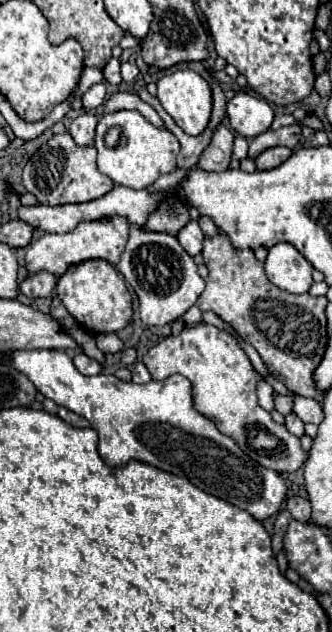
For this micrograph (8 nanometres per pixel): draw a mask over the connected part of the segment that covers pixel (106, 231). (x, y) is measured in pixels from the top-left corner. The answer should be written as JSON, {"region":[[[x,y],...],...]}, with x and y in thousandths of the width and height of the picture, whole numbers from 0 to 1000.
{"region":[[[316,343],[316,347],[292,347],[292,350],[250,350],[220,366],[190,369],[190,372],[136,369],[105,384],[93,384],[81,394],[81,403],[75,403],[81,429],[93,435],[105,435],[105,432],[136,426],[160,435],[184,435],[184,432],[196,432],[196,426],[208,419],[232,419],[244,413],[298,410],[298,407],[328,413],[334,419],[346,419],[358,413],[370,394],[377,394],[389,362],[395,362],[395,356],[377,343]]]}

